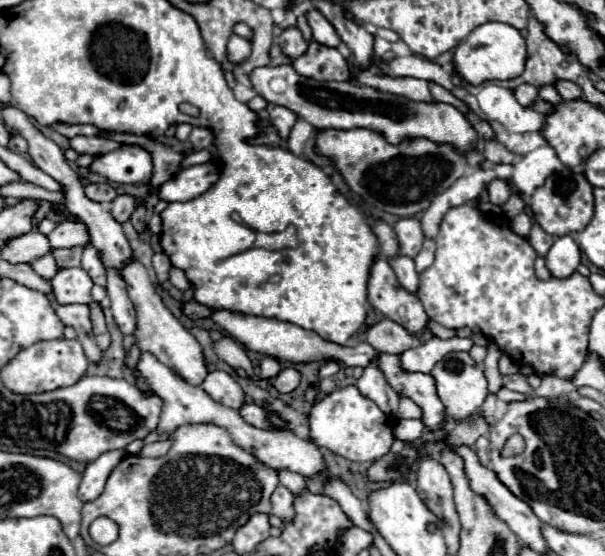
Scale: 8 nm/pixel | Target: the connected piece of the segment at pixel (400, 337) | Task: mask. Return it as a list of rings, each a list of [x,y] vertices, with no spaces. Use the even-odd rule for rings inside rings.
[[[384,318],[366,332],[366,342],[380,352],[402,354],[404,350],[410,350],[412,346],[416,346],[416,336],[400,328],[400,324]]]

